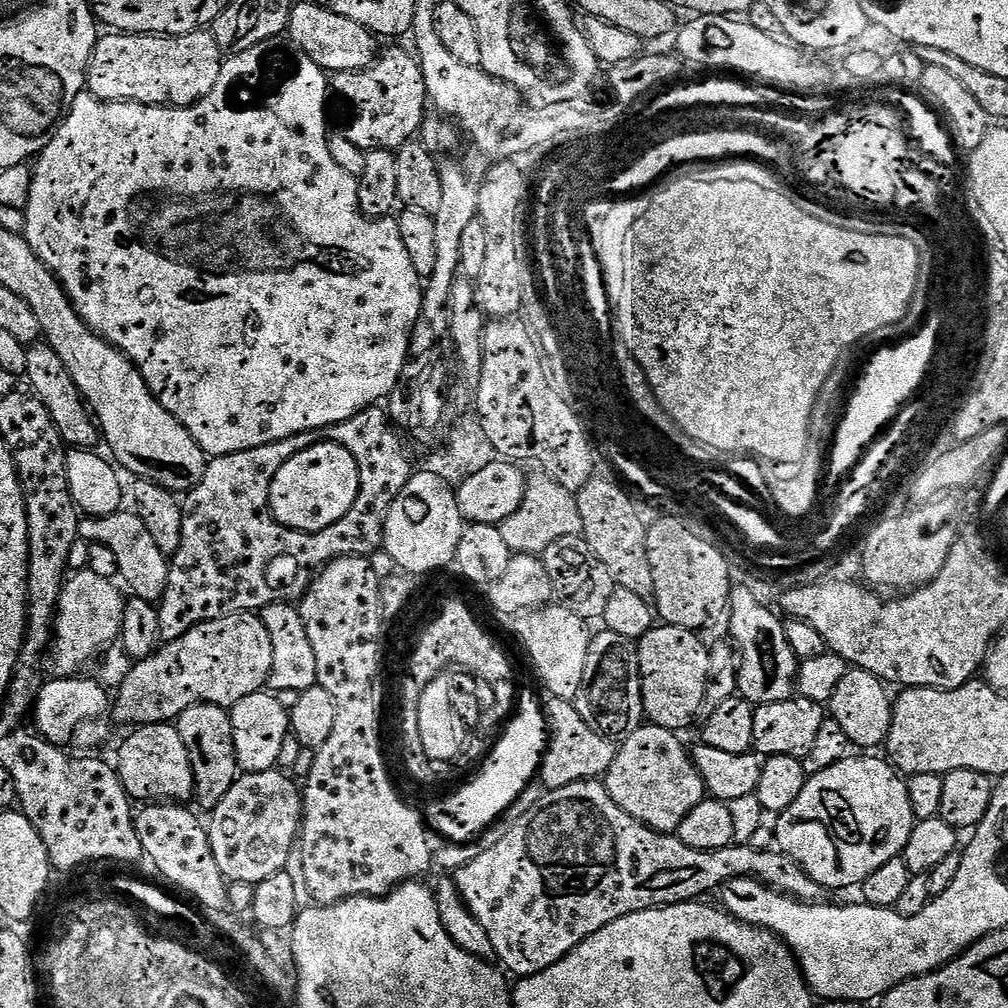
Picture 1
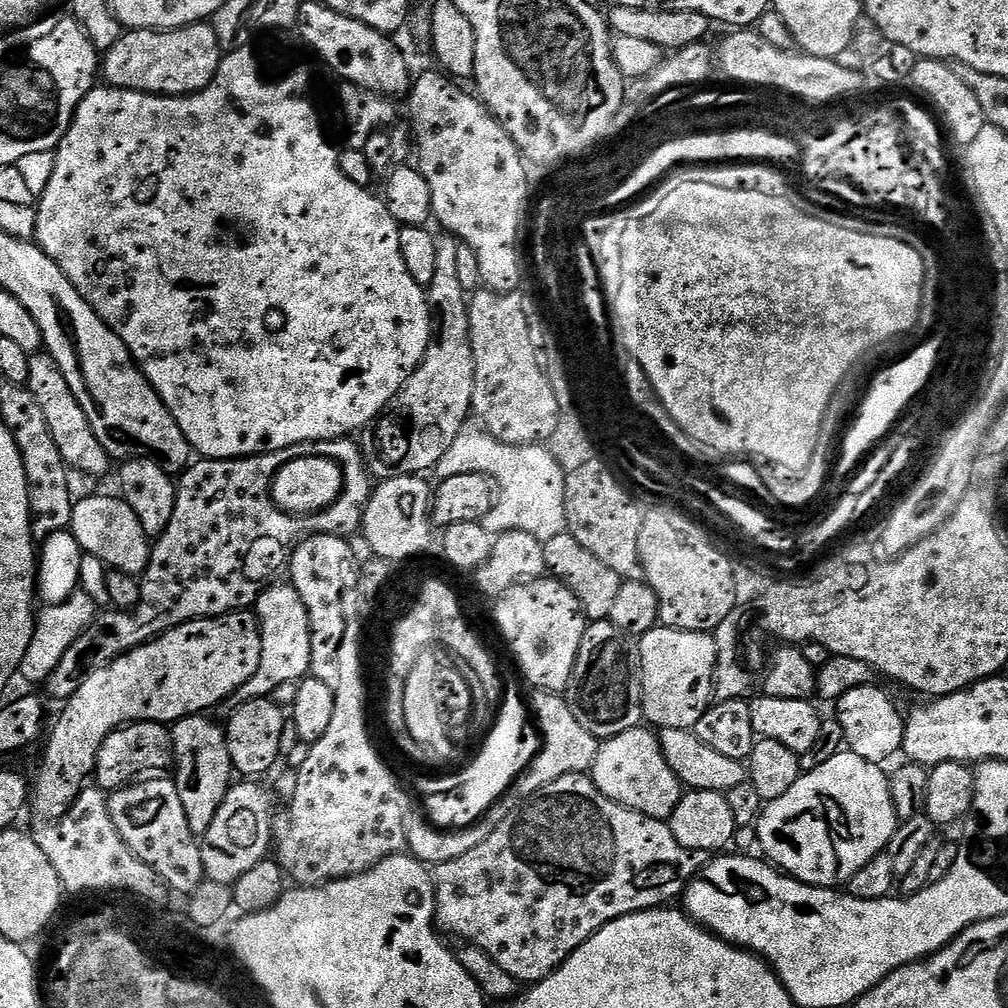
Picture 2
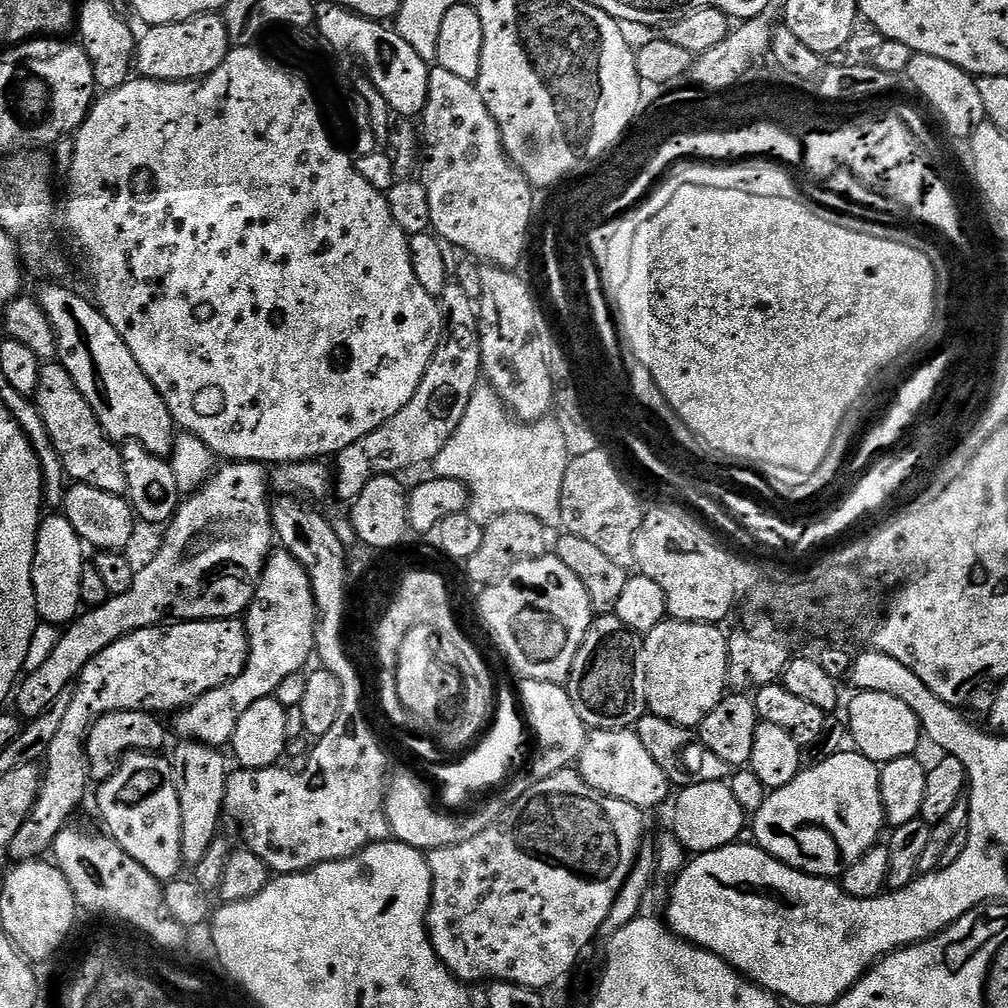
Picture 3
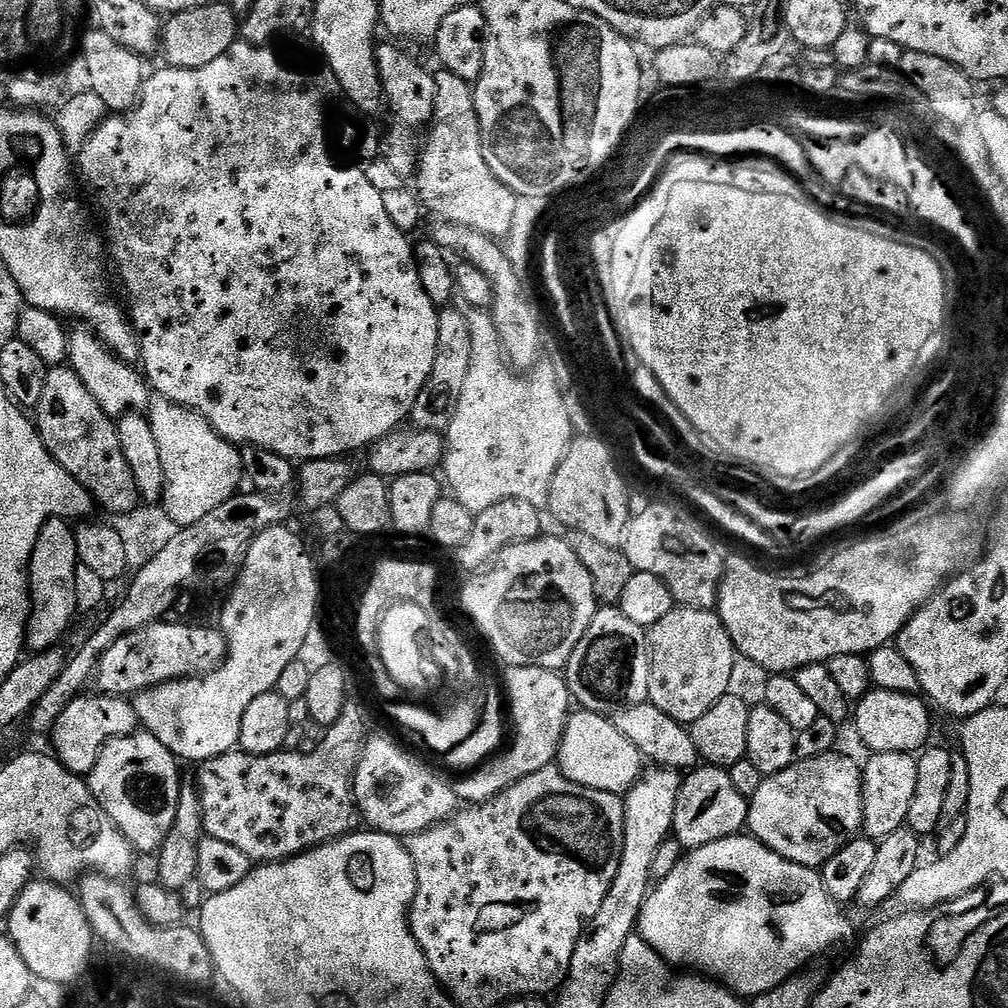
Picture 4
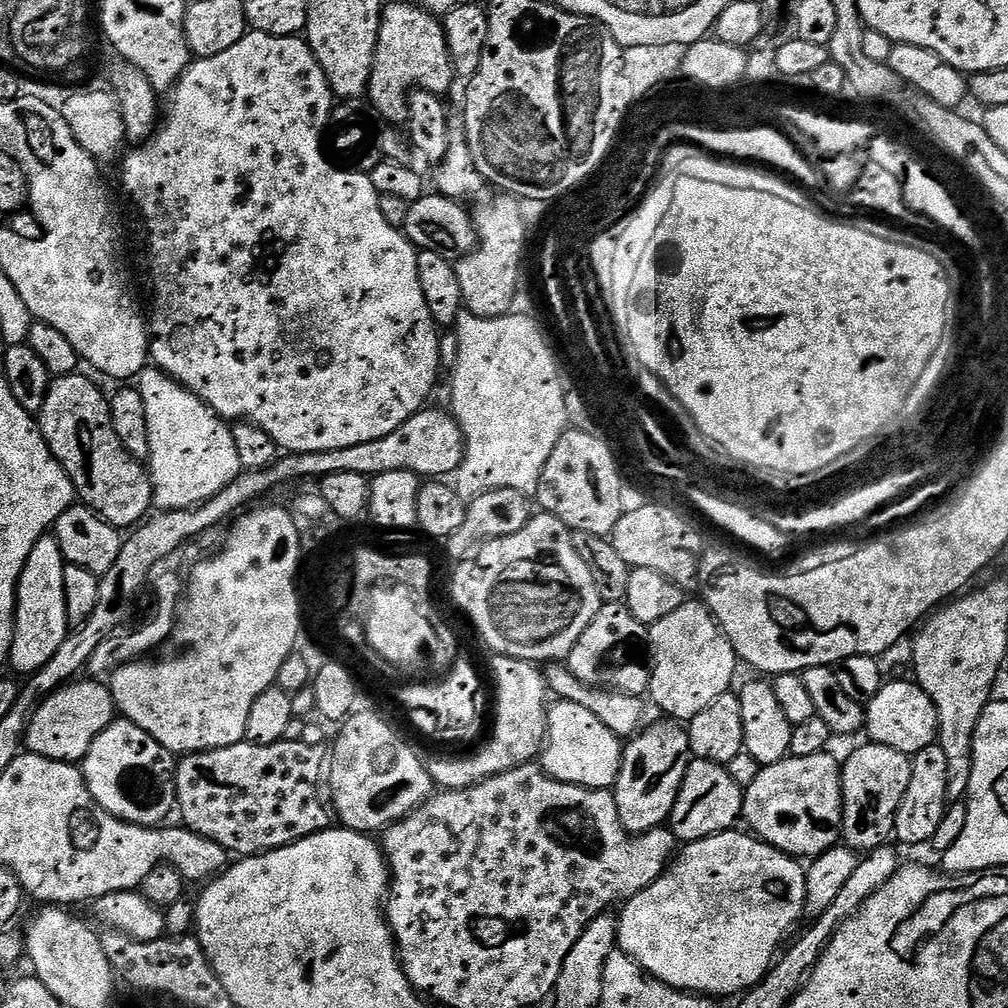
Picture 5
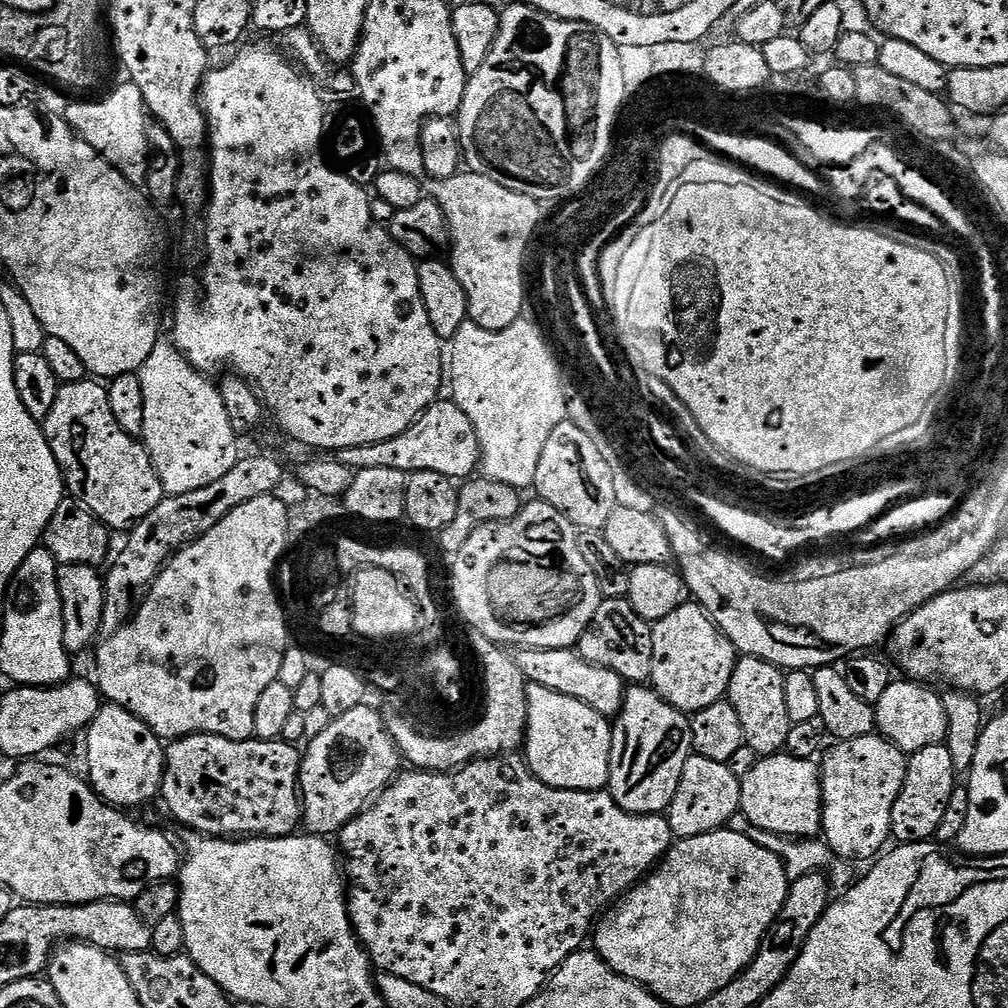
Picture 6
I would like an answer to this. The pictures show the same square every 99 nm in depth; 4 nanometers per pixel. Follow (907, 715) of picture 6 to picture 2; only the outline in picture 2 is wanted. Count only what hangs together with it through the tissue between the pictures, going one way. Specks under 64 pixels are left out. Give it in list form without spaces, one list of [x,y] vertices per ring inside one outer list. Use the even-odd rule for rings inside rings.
[[[869,682],[866,686],[858,686],[847,694],[842,694],[842,698],[835,701],[834,708],[834,718],[844,731],[847,751],[858,754],[858,758],[883,765],[884,760],[903,749],[905,717],[902,712],[900,716],[895,702],[882,689],[875,688],[875,683]]]

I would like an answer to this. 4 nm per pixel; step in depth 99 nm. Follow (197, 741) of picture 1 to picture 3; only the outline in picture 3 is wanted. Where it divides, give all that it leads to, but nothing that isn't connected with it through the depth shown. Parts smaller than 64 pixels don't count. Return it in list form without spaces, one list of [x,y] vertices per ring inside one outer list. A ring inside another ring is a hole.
[[[184,740],[176,748],[176,753],[171,753],[172,769],[176,779],[176,789],[178,790],[178,806],[182,810],[182,859],[185,865],[195,866],[206,858],[206,850],[218,838],[216,832],[220,828],[220,816],[225,815],[224,799],[226,798],[226,786],[230,775],[230,767],[224,761],[225,753],[219,748],[211,748],[208,744],[199,744],[197,740]]]

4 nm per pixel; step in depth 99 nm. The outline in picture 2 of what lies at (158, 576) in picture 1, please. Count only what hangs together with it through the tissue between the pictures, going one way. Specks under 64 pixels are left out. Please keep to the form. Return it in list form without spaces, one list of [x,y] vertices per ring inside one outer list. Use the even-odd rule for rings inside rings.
[[[119,495],[77,499],[71,527],[76,533],[81,549],[87,555],[107,564],[109,569],[135,577],[147,573],[152,558],[150,537],[142,530],[138,514],[134,514],[134,510],[130,510],[130,506]]]

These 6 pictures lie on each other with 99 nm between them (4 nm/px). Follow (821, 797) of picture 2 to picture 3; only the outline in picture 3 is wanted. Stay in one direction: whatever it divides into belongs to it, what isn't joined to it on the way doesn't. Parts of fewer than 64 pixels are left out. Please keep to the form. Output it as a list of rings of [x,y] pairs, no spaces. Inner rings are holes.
[[[841,750],[818,766],[804,768],[786,786],[773,788],[756,812],[756,821],[750,828],[756,831],[755,843],[769,852],[775,860],[781,860],[799,872],[825,878],[843,877],[844,871],[858,858],[862,858],[872,848],[877,847],[880,831],[886,828],[884,803],[880,793],[881,765],[870,762],[855,750]]]

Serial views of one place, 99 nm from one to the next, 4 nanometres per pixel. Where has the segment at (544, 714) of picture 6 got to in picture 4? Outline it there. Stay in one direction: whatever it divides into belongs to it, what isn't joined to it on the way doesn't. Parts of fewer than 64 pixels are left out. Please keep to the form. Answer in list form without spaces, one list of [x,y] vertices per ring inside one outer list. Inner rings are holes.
[[[576,710],[569,715],[568,725],[560,743],[558,767],[561,774],[578,786],[627,794],[645,771],[646,761],[638,746],[634,746],[634,742],[630,742],[626,734],[619,732],[607,715]]]

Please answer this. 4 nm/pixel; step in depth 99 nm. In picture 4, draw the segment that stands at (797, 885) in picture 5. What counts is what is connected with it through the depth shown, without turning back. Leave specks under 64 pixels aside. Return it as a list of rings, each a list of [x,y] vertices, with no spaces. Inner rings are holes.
[[[737,834],[730,838],[722,838],[718,842],[710,842],[701,848],[691,849],[669,870],[668,877],[660,885],[658,884],[649,891],[648,900],[640,911],[638,935],[668,964],[679,966],[684,970],[695,970],[713,980],[718,980],[741,998],[755,998],[782,986],[782,982],[797,975],[805,966],[811,965],[808,964],[811,960],[816,960],[823,952],[846,943],[852,936],[851,918],[840,909],[843,908],[841,901],[834,899],[826,890],[824,877],[817,869],[807,868],[782,858],[777,852],[770,850],[765,844],[761,844],[759,840],[748,834]]]

